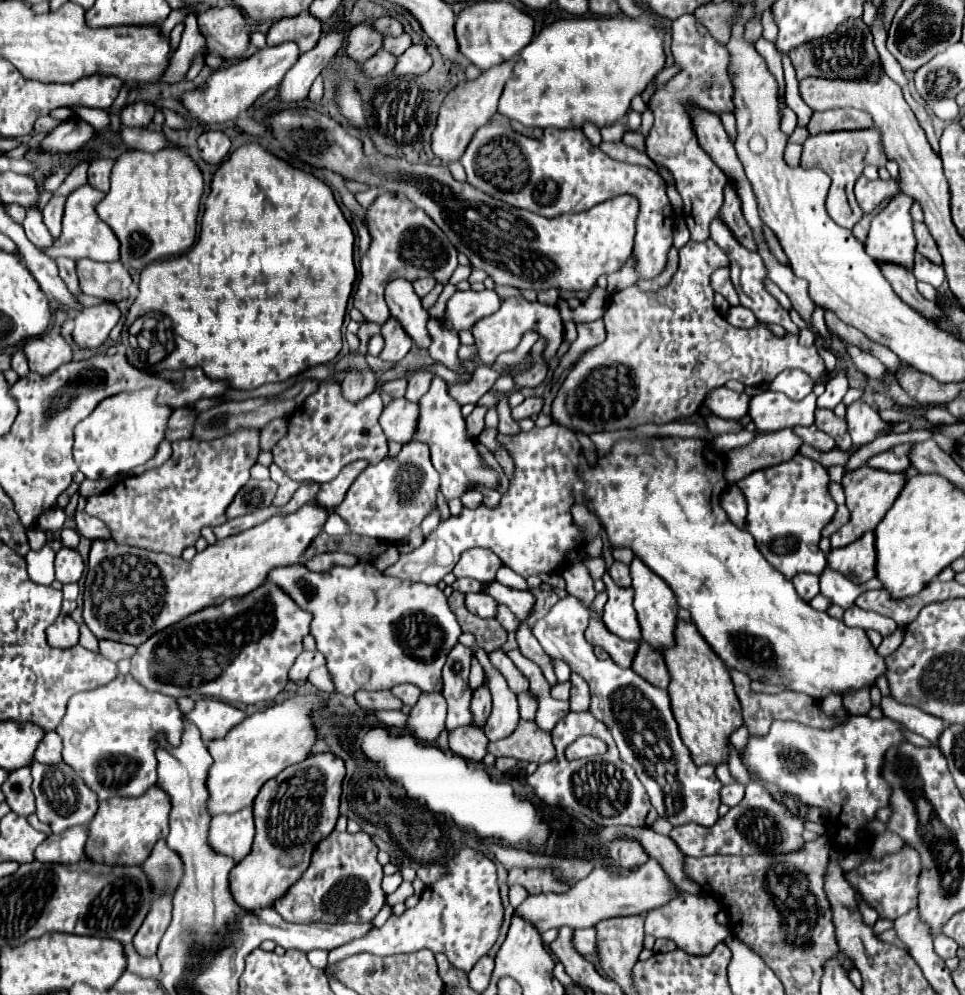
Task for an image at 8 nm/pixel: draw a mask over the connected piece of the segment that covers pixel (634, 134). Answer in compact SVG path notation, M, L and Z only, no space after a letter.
M625 131L623 139L621 139L625 145L631 145L639 151L643 151L643 143L645 143L645 137L641 135L641 131Z

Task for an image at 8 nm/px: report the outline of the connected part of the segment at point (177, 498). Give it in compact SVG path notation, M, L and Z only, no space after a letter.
M239 429L211 443L181 439L171 447L173 455L161 467L137 477L125 477L109 491L87 499L85 511L109 527L115 543L181 557L181 551L201 537L203 527L225 523L225 509L249 481L249 469L257 463L259 431Z

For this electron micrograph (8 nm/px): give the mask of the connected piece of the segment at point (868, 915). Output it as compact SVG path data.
M857 892L856 898L860 906L859 909L861 911L864 923L872 927L879 918L879 915L877 915L878 913L874 912L875 909L867 907L869 905L865 904L865 901L863 901L863 899L860 899L861 896Z

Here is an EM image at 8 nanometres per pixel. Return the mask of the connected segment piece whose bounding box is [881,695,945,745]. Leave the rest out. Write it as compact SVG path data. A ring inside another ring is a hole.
M883 695L881 697L881 709L883 709L883 715L885 717L889 717L889 719L901 723L901 725L905 725L913 733L919 733L919 735L927 737L933 745L937 743L939 735L945 729L945 721L943 719L933 717L933 715L921 711L919 707L897 703L889 695Z

